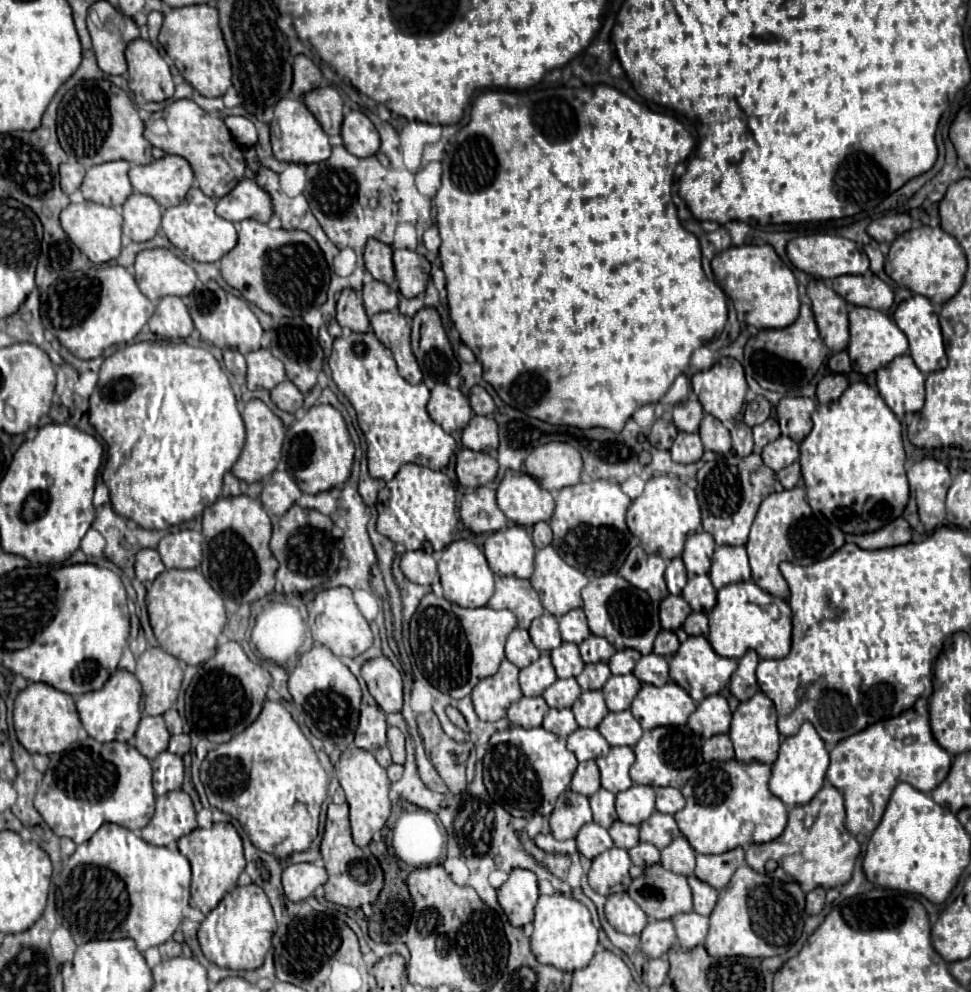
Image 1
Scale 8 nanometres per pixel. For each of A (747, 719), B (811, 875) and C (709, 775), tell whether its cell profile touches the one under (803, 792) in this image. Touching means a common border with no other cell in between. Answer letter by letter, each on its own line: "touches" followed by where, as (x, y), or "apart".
A: touches (777, 751)
B: touches (811, 799)
C: touches (773, 793)

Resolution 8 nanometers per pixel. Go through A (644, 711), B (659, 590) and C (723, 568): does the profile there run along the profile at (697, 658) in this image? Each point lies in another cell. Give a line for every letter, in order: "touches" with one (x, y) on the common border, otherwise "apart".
A: touches (684, 690)
B: apart
C: apart

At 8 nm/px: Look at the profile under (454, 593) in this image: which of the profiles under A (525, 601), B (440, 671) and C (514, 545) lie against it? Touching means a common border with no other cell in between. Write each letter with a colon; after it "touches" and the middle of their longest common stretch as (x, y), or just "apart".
A: touches (494, 589)
B: touches (459, 604)
C: touches (487, 560)

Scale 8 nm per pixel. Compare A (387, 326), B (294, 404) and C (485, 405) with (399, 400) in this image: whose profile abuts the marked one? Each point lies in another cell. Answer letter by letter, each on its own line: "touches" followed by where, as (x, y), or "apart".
A: touches (394, 359)
B: apart
C: apart

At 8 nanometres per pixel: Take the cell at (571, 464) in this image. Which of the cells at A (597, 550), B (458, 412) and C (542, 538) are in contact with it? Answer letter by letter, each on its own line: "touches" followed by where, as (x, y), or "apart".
A: touches (563, 487)
B: apart
C: apart

